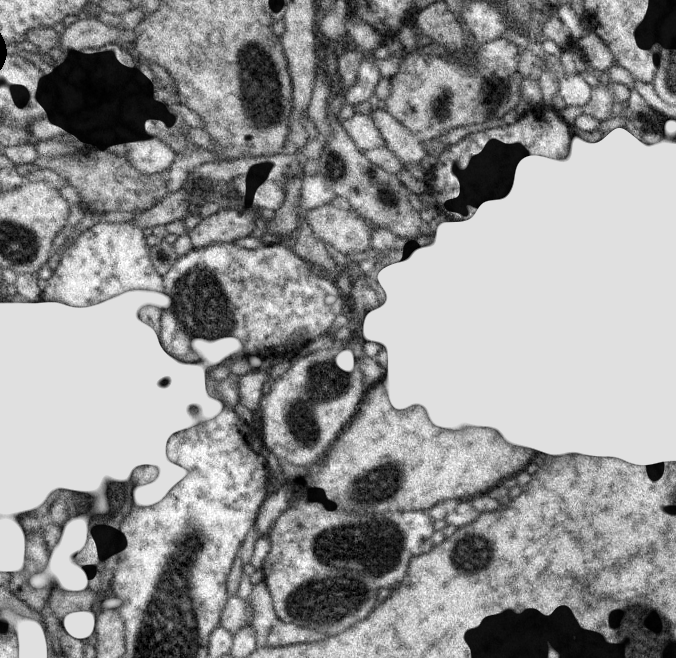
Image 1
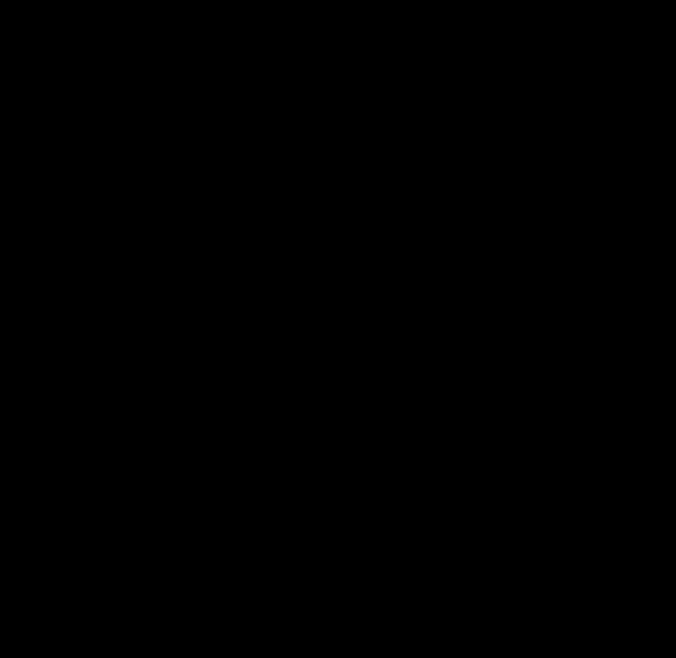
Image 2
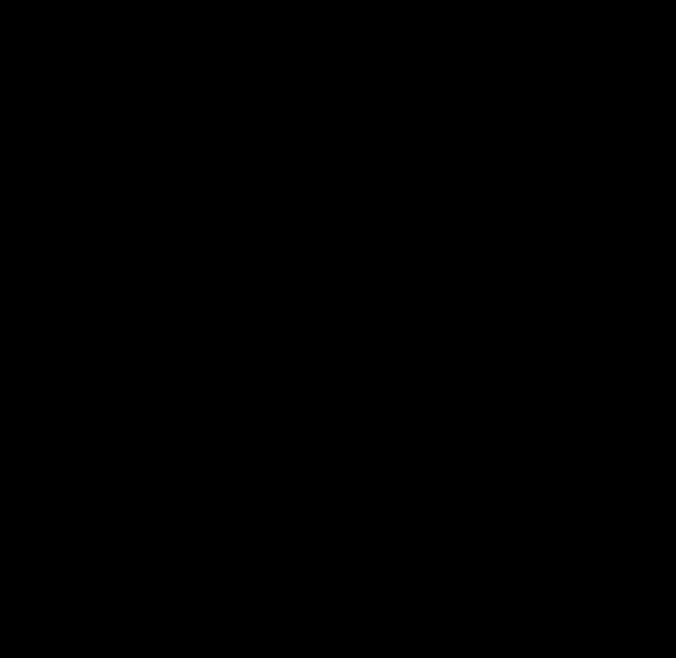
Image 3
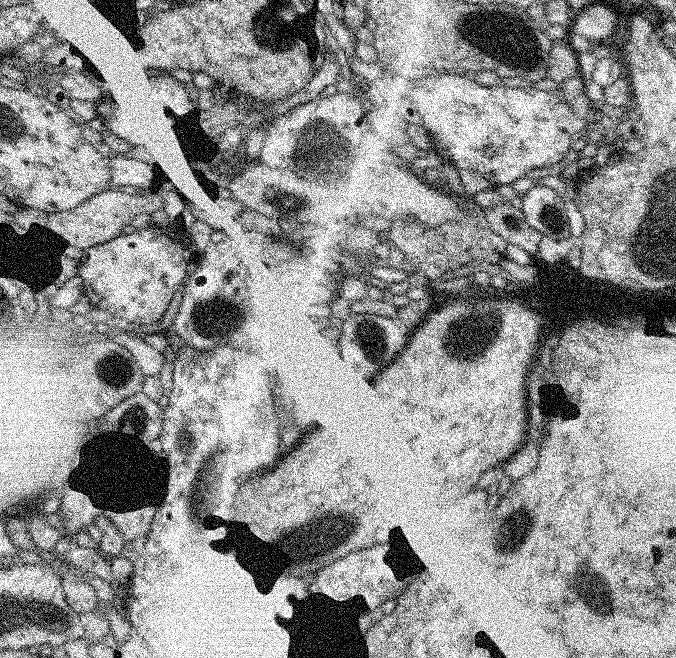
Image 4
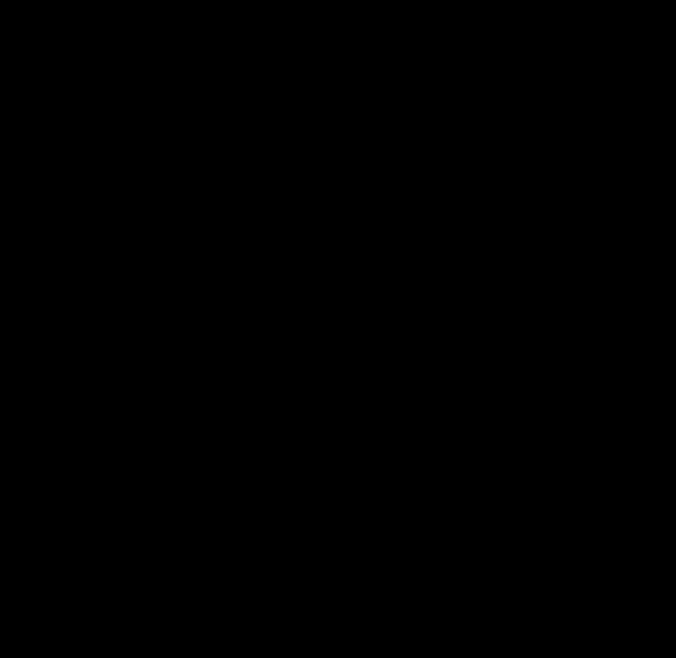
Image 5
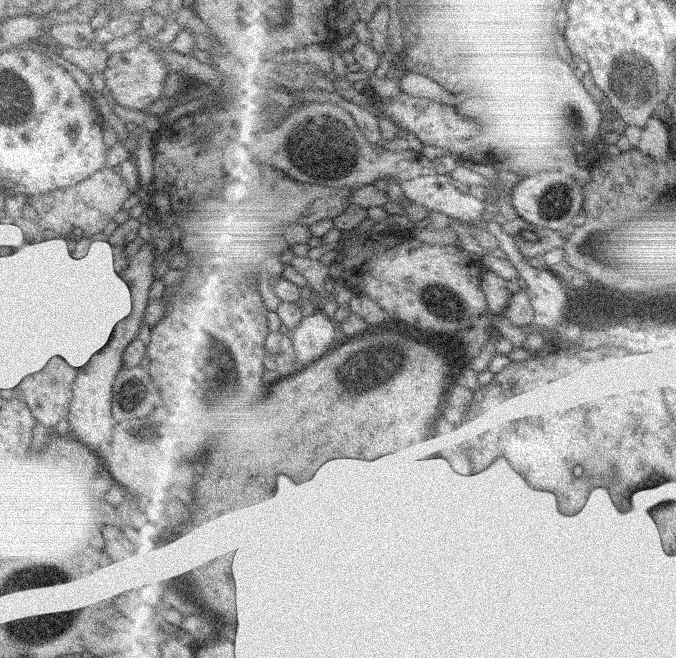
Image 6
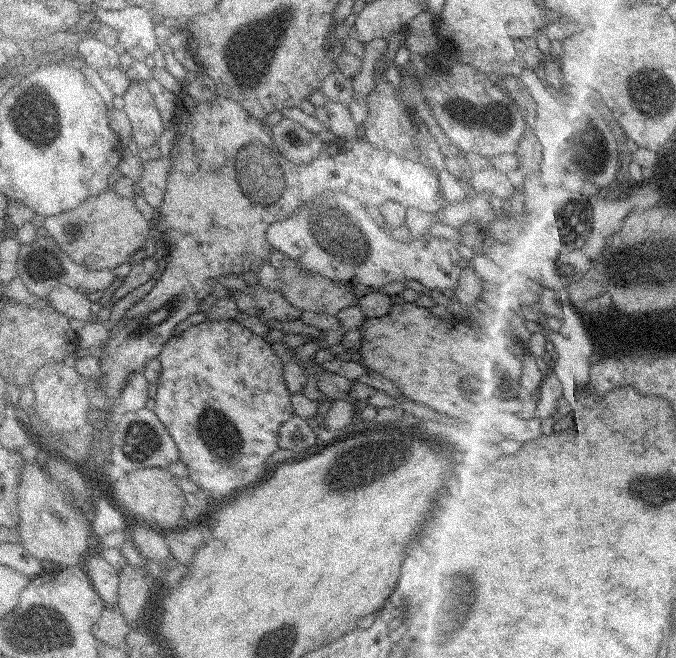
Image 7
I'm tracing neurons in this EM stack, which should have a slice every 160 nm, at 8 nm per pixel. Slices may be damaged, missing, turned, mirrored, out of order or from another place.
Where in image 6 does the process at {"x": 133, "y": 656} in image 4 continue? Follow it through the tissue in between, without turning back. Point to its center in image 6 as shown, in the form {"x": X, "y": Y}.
{"x": 176, "y": 656}

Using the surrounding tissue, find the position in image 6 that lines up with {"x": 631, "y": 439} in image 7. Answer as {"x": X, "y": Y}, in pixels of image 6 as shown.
{"x": 616, "y": 440}

